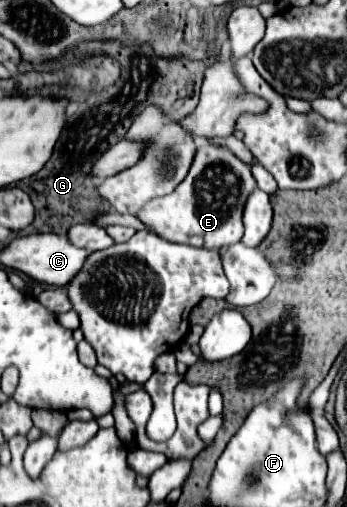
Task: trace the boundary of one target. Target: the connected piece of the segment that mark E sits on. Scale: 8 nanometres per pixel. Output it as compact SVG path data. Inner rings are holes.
M200 143L186 179L170 193L146 203L138 219L152 227L156 235L172 243L218 249L242 239L242 211L248 195L256 189L250 165L240 161L228 147Z

